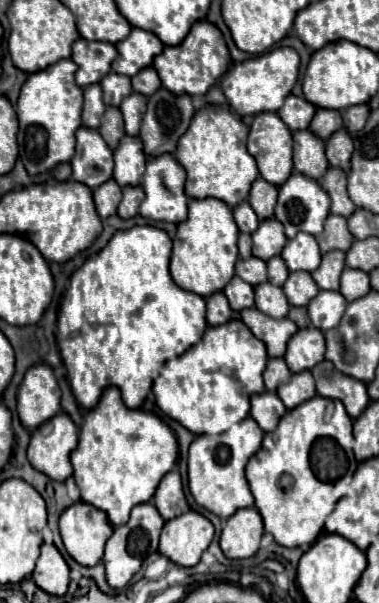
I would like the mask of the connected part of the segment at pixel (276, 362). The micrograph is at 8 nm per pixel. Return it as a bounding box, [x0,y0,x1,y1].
[263,357,291,393]

